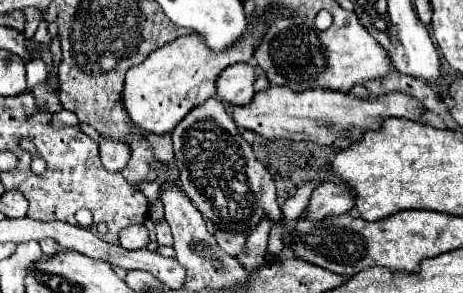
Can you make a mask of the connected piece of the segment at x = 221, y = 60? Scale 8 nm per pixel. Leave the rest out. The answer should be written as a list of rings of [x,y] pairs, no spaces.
[[[249,17],[245,35],[237,39],[239,43],[233,43],[233,47],[227,47],[225,51],[219,53],[209,51],[209,47],[205,47],[205,41],[197,33],[179,37],[169,45],[153,51],[141,65],[131,67],[127,71],[123,89],[123,107],[127,109],[133,123],[157,135],[173,131],[173,127],[193,107],[215,97],[215,81],[225,67],[235,65],[239,61],[249,61],[253,57],[257,43],[261,43],[261,35],[265,35],[265,27],[267,21],[263,17]]]

